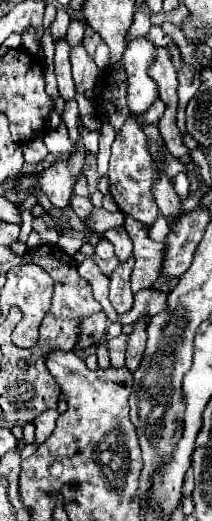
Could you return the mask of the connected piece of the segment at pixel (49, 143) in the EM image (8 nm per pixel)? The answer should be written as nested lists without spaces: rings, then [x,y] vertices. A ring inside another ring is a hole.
[[[63,121],[56,130],[48,131],[44,135],[44,143],[46,144],[49,153],[56,156],[71,153],[75,147],[75,144],[68,137],[67,128]]]

